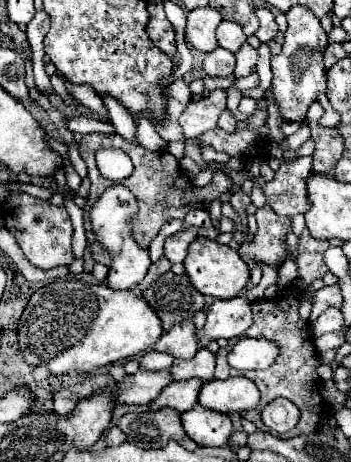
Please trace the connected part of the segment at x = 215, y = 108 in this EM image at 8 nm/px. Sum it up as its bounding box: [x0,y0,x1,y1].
[179,89,227,139]

